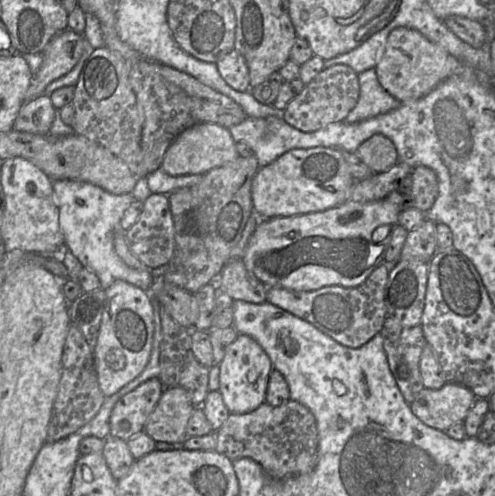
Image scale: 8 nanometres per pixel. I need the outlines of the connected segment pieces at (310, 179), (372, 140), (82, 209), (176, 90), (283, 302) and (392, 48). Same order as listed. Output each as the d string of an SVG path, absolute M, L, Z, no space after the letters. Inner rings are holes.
M327 147L292 149L256 172L251 183L253 209L261 218L321 212L350 200L354 183L341 150Z
M375 134L364 141L355 155L373 173L381 173L398 164L398 155L393 142L382 134Z
M75 180L53 181L55 205L59 210L59 227L64 235L65 247L61 260L69 278L79 282L83 267L92 270L99 278L101 288L107 289L115 281L122 280L149 292L154 280L152 271L128 266L114 249L114 233L121 219L135 201L132 193L113 194L91 183Z
M141 59L130 66L129 80L145 121L141 136L141 152L147 173L158 169L166 151L176 137L197 123L211 122L230 128L248 116L230 97L204 85L193 76L162 63Z
M381 263L364 283L357 287L325 286L313 291L294 291L268 287L266 301L311 323L338 343L357 348L364 345L382 329L387 316L385 287L390 265Z
M399 27L390 33L383 57L375 69L382 87L400 102L408 102L427 95L442 81L458 73L463 65L465 64L419 31Z

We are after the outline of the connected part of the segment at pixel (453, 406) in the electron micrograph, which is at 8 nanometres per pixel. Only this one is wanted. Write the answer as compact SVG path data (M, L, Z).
M446 382L440 389L424 387L409 404L411 411L426 425L445 431L457 422L464 422L477 397L467 387Z

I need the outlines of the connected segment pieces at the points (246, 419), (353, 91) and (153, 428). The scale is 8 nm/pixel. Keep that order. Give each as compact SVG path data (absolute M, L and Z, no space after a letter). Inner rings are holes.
M289 399L280 406L263 402L252 412L232 414L217 430L215 451L231 461L248 457L259 463L275 479L310 473L318 457L318 430L314 415L303 404Z
M344 64L323 69L286 107L283 119L286 123L303 132L313 132L325 126L343 122L356 106L360 95L358 74Z
M181 387L164 388L144 431L156 442L182 445L194 406L190 393Z

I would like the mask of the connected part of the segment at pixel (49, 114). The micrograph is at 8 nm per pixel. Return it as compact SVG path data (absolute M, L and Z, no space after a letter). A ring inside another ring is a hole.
M46 94L26 101L19 111L13 129L38 135L49 133L57 109Z

